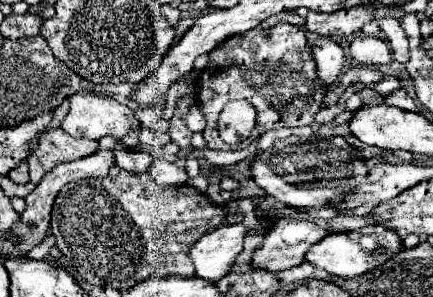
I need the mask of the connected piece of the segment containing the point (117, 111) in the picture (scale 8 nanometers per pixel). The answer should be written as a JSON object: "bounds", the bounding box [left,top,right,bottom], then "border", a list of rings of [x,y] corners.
{"bounds":[61,92,139,142],"border":[[[79,92],[79,94],[73,94],[71,96],[71,108],[69,108],[69,114],[67,118],[63,120],[61,128],[71,134],[73,138],[91,138],[91,140],[99,140],[103,136],[111,136],[115,138],[117,142],[123,142],[123,138],[139,126],[139,120],[135,116],[135,112],[113,100],[113,98],[101,98],[101,96],[93,96],[93,94],[85,94],[85,92]]]}

